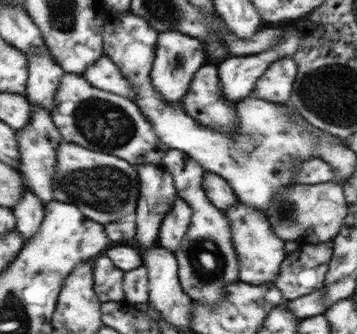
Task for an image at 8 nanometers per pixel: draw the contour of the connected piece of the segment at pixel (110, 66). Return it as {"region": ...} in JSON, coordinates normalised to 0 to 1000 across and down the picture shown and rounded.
{"region":[[[286,168],[227,228],[249,254],[283,272],[308,275],[350,296],[373,296],[378,281],[361,246],[333,222],[328,198],[297,168]]]}

